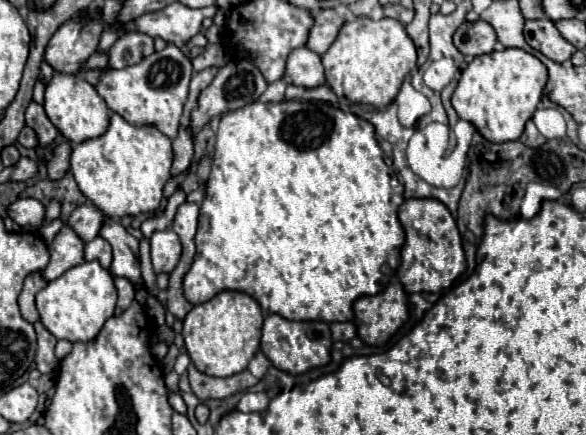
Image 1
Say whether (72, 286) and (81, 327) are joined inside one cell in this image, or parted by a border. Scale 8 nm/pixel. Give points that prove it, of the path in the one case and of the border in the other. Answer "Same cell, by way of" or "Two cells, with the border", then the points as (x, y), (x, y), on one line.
Same cell, by way of (68, 303), (78, 327)

